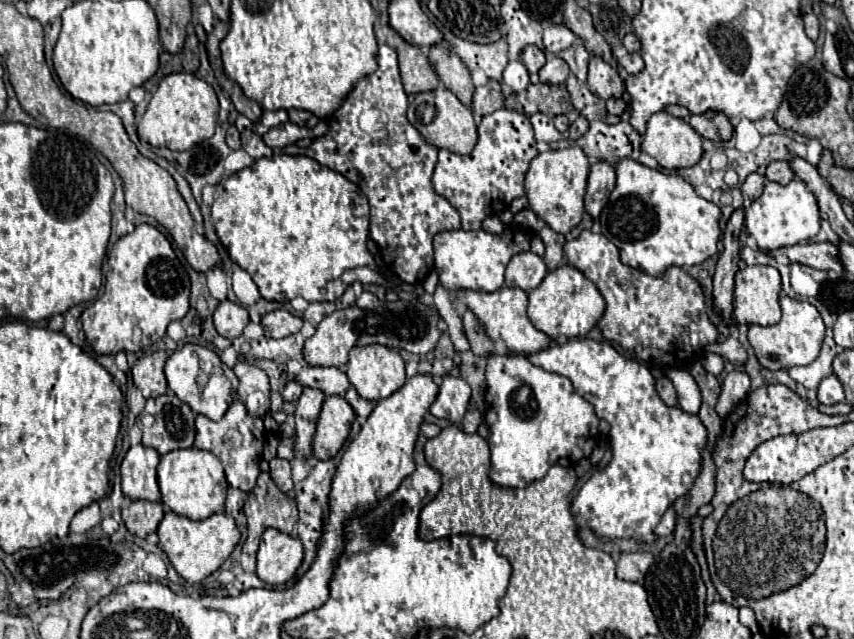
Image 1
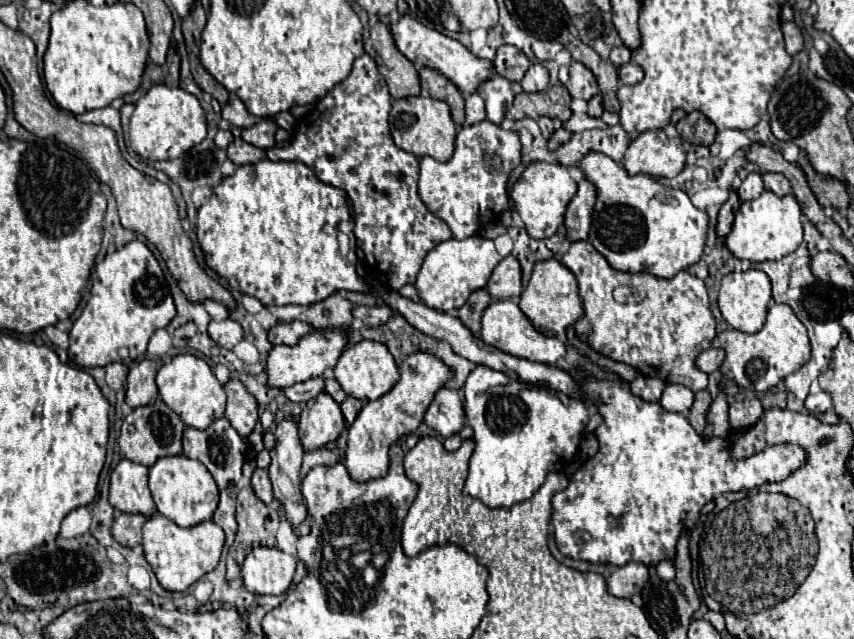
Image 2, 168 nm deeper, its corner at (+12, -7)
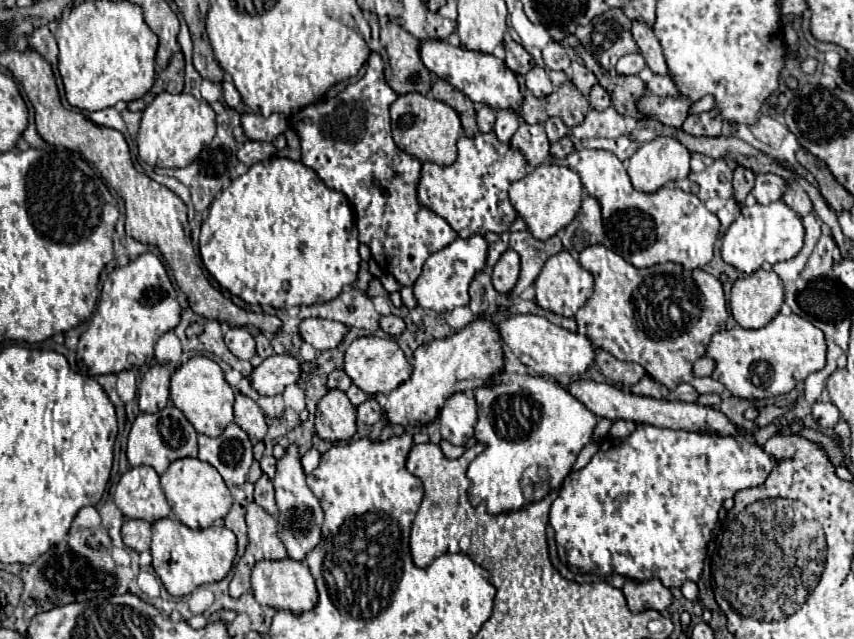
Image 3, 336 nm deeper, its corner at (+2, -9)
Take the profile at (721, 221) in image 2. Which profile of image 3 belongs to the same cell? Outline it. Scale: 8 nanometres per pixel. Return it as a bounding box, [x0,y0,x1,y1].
[733,167,755,203]

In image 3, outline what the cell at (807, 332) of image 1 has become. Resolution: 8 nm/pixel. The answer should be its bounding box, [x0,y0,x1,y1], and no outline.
[707,313,827,399]

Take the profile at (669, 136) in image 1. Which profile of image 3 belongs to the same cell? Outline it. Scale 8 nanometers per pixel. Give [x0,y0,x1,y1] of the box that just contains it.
[627,137,689,193]

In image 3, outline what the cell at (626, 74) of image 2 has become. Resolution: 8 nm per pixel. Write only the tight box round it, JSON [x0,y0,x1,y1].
[647,75,679,97]

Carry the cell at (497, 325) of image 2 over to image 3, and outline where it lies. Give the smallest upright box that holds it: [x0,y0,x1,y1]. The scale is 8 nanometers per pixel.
[499,315,595,379]

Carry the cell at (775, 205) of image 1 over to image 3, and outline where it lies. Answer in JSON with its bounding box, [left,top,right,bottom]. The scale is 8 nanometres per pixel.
[721,201,805,275]

